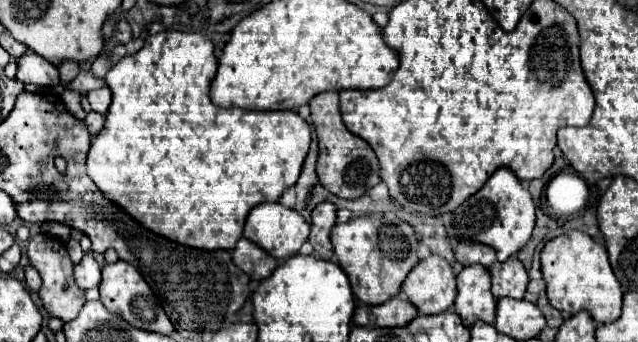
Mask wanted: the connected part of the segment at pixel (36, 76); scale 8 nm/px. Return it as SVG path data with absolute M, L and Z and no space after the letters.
M25 53L17 61L17 81L39 87L55 87L61 83L59 69L37 53Z

